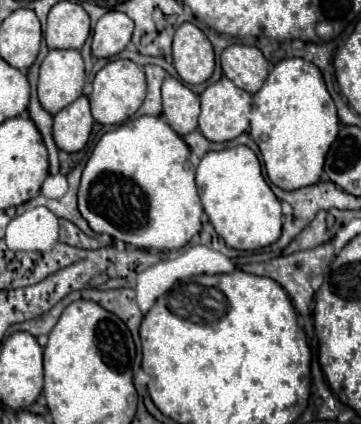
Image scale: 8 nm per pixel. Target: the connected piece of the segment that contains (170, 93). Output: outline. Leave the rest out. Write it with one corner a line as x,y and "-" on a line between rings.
166,77
162,85
162,107
166,123
178,133
186,135
198,127
200,99
178,79

